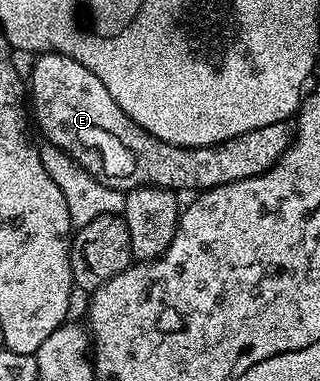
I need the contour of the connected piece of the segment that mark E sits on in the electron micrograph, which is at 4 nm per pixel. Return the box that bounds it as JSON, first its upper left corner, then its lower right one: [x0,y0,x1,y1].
[30,51,293,192]

